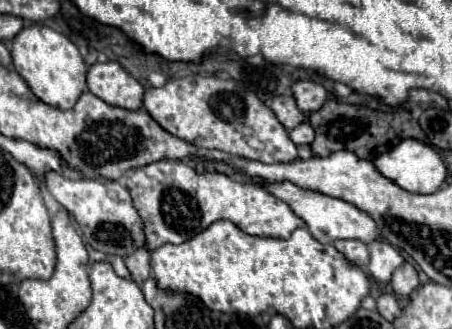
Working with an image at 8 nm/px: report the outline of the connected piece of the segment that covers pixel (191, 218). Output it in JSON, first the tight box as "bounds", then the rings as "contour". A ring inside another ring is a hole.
{"bounds":[126,161,304,251],"contour":[[[158,161],[134,169],[126,177],[126,189],[144,221],[146,247],[150,251],[166,243],[180,245],[218,219],[228,219],[244,233],[258,237],[288,239],[294,229],[304,227],[304,221],[300,221],[284,201],[272,197],[264,187],[218,171],[198,171],[196,167],[178,161]]]}

